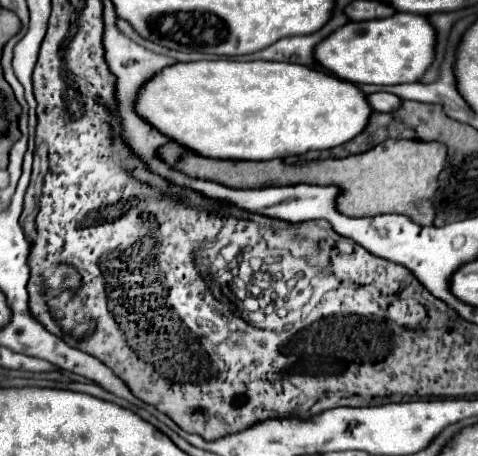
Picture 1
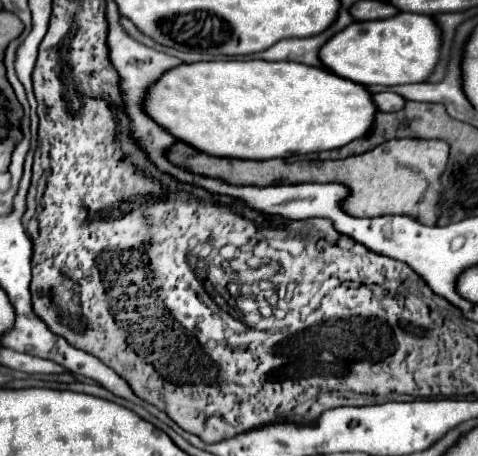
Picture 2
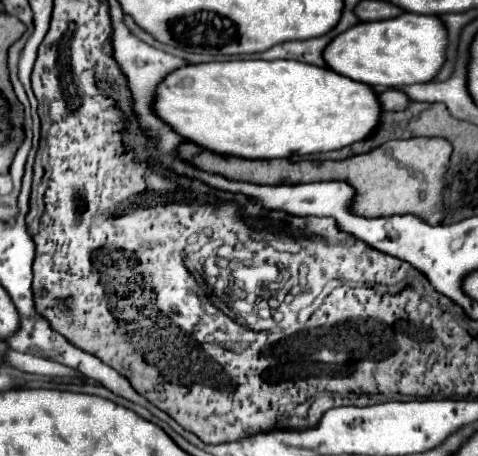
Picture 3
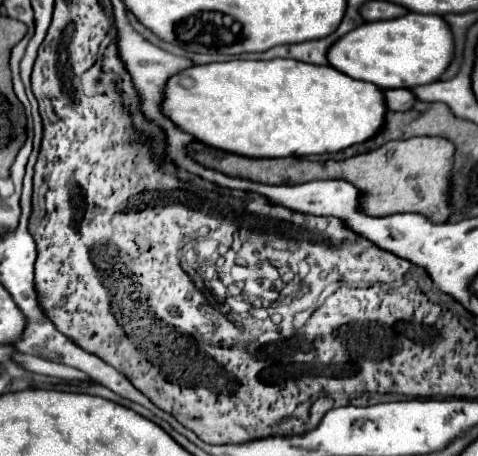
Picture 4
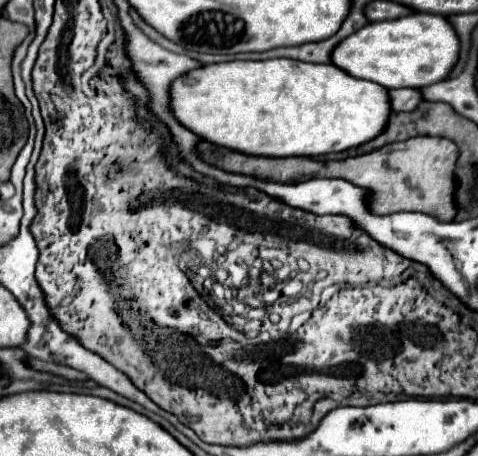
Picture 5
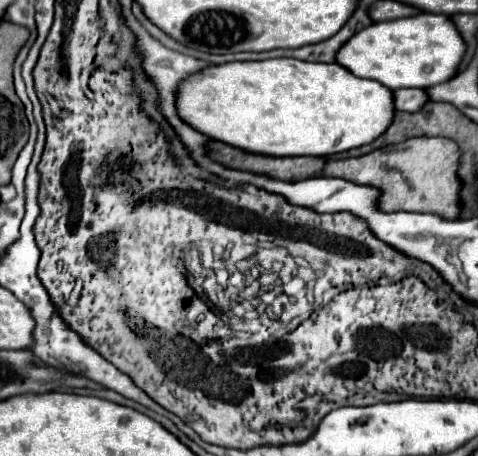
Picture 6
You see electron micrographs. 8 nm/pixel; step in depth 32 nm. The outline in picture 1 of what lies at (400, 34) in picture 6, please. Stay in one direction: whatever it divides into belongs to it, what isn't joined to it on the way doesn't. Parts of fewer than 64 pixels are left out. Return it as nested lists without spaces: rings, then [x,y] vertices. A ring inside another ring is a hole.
[[[394,14],[384,20],[348,22],[332,36],[326,36],[316,44],[316,62],[338,76],[356,84],[406,84],[418,82],[434,60],[436,32],[426,16],[418,14]]]

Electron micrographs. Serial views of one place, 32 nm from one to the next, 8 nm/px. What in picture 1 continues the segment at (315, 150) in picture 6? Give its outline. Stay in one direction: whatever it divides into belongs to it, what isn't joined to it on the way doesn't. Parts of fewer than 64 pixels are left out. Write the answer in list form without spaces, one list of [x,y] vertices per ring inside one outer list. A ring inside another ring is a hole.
[[[200,60],[176,62],[142,84],[134,100],[136,114],[152,128],[180,146],[216,160],[274,160],[310,150],[340,146],[364,130],[370,108],[366,96],[352,84],[330,74],[284,62],[236,62],[236,60]]]

